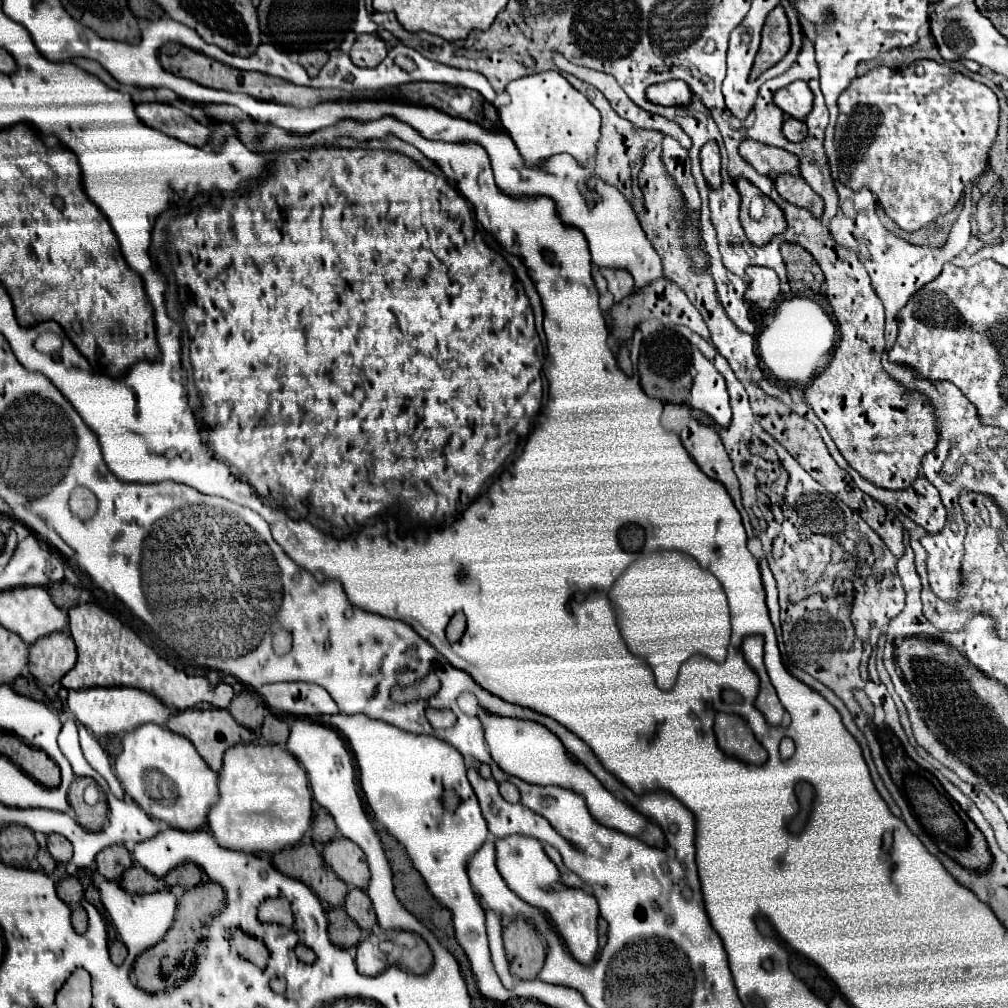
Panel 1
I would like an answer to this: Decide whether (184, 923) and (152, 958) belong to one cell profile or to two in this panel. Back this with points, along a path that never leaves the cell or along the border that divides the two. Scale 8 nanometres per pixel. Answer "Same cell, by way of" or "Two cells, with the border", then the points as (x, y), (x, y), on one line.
Same cell, by way of (166, 946)

